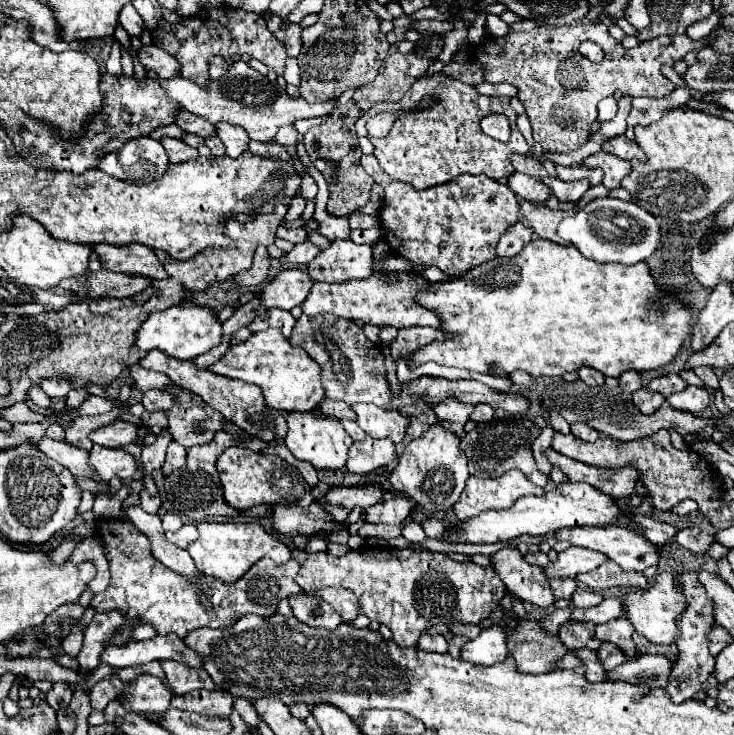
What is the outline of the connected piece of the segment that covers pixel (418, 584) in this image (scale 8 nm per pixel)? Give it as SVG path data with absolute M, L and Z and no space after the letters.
M367 546L350 550L348 554L336 558L328 552L322 554L308 554L304 564L300 566L300 572L296 576L296 584L304 592L314 592L318 588L326 586L340 586L348 588L356 594L360 602L360 612L366 614L370 620L378 620L380 624L386 624L392 634L394 642L398 646L410 648L418 642L422 632L434 624L480 624L490 616L490 612L498 606L498 602L504 598L506 586L500 582L498 574L488 566L478 566L474 562L454 562L446 554L438 552L412 552L412 550L378 550Z

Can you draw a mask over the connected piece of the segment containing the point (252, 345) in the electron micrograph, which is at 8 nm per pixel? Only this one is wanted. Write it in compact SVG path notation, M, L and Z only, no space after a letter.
M264 330L252 334L246 342L230 346L230 350L208 369L229 378L258 384L266 406L274 410L308 412L324 398L324 388L320 384L320 366L302 348L290 346L280 330Z

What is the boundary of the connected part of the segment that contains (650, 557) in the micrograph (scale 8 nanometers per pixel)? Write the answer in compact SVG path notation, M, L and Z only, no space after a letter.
M578 526L576 530L560 530L560 532L556 532L556 538L566 540L566 542L570 542L574 546L582 546L582 548L602 552L604 556L614 560L626 572L630 572L630 570L642 572L644 568L658 564L658 558L660 558L658 546L648 542L644 536L634 534L632 530L624 530L620 526L610 526L608 530L600 530L600 526Z

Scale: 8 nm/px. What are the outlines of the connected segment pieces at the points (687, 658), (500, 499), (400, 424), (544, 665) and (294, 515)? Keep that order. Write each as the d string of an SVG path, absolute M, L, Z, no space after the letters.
M686 570L686 572L674 574L674 580L678 582L684 598L688 600L688 608L684 610L684 614L680 614L680 618L676 618L676 626L680 630L680 636L676 638L678 656L672 662L674 664L672 674L664 690L672 698L672 702L684 702L684 700L690 700L698 690L702 690L702 684L714 670L714 656L708 650L708 638L706 638L714 626L714 606L712 602L708 602L708 594L704 586L700 586L698 582L698 572Z
M510 470L494 480L480 480L470 476L464 488L464 494L454 506L454 514L458 520L466 520L484 510L502 510L512 506L518 498L526 494L544 494L544 488L528 482L520 470Z
M372 404L352 406L358 414L358 426L372 438L390 438L394 444L402 442L410 420L398 410L384 410Z
M520 620L512 634L508 634L508 652L516 660L516 670L524 674L544 674L552 670L552 662L560 660L566 654L566 646L560 644L558 636L548 636L538 620Z
M314 502L310 508L272 506L272 522L274 528L288 538L314 536L340 528L340 524L334 522L318 502Z

